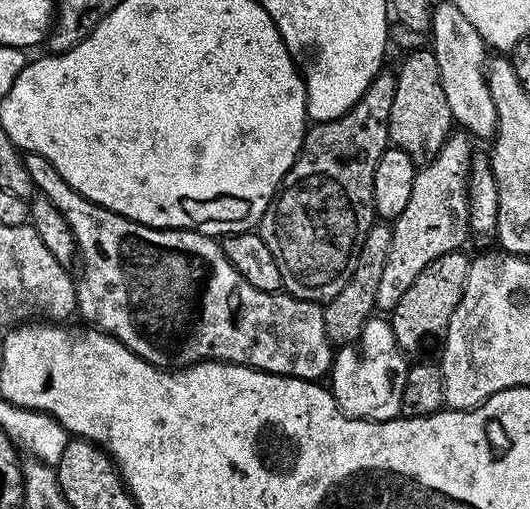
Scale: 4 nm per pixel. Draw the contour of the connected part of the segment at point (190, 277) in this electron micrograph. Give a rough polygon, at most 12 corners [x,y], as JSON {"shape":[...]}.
{"shape":[[23,162],[75,236],[77,313],[151,365],[322,382],[322,304],[253,287]]}

